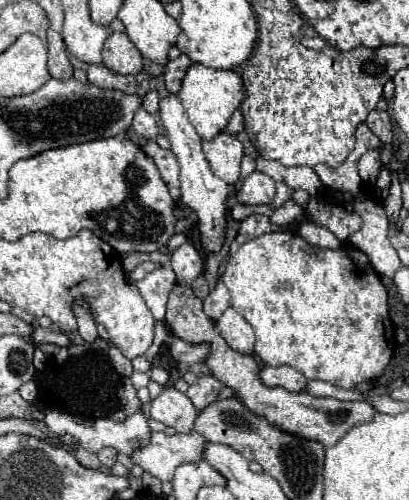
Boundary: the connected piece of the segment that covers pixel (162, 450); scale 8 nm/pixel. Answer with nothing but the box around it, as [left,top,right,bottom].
[131,432,205,482]

